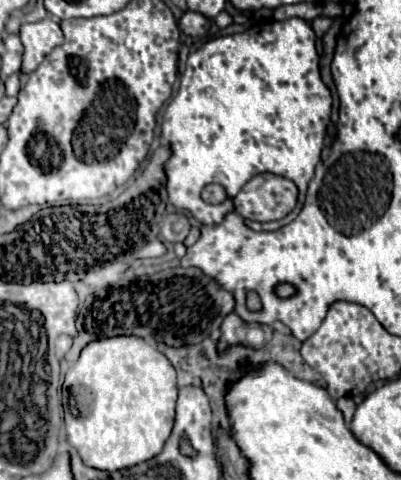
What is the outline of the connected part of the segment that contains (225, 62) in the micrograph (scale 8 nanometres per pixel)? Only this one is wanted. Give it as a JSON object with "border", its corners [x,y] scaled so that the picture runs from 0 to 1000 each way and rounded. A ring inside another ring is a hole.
{"border":[[[718,38],[708,46],[663,46],[633,54],[618,67],[534,79],[469,117],[464,150],[449,163],[449,188],[424,208],[409,250],[404,288],[419,288],[429,304],[429,325],[414,342],[414,392],[419,413],[444,438],[474,438],[504,467],[549,467],[564,446],[584,438],[584,408],[599,400],[628,367],[653,358],[678,358],[728,375],[748,392],[743,433],[718,450],[733,458],[758,425],[763,388],[783,367],[783,350],[798,338],[798,313],[808,304],[813,267],[823,258],[823,188],[798,163],[788,75],[753,38]],[[514,383],[554,383],[569,413],[544,425],[514,425],[499,400]]]}

